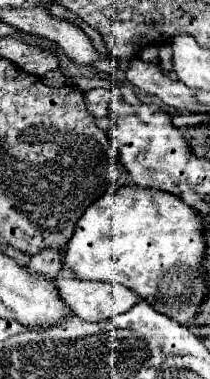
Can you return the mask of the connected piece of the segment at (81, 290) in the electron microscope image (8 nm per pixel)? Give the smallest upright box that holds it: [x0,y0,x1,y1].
[56,275,142,321]

